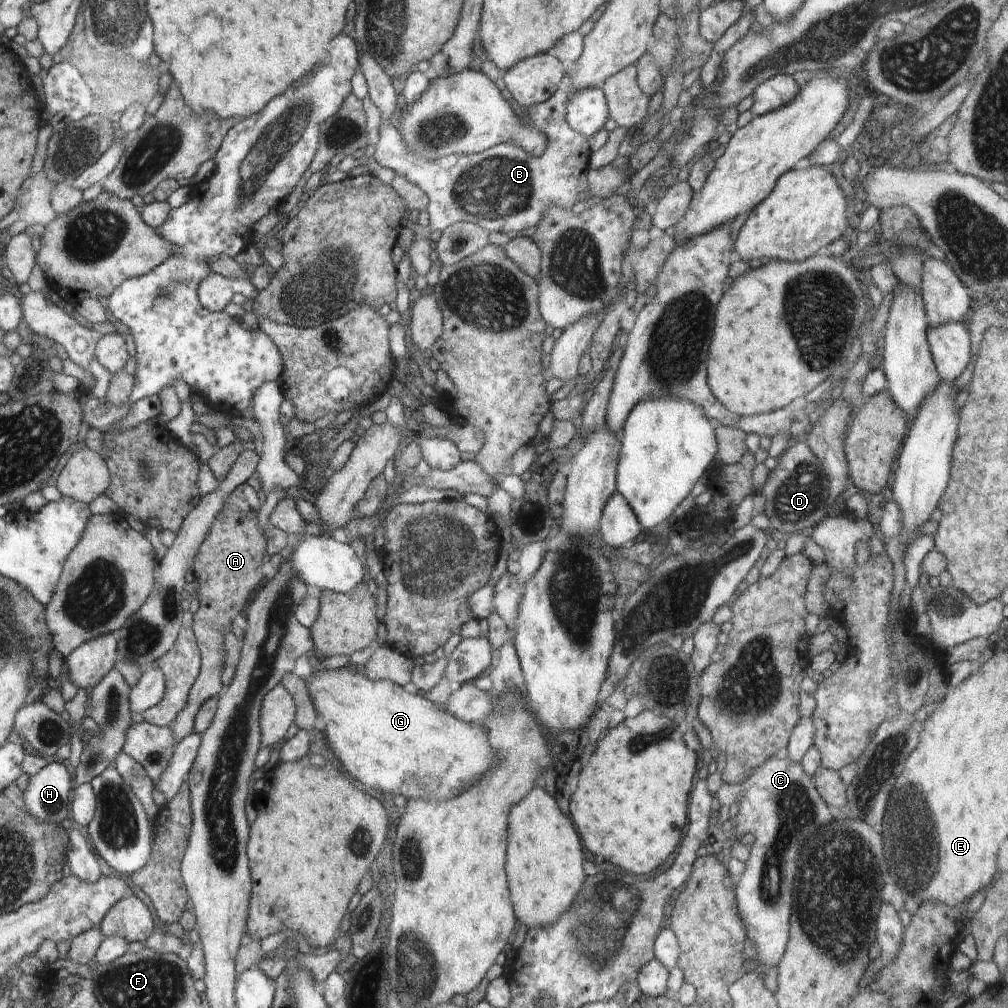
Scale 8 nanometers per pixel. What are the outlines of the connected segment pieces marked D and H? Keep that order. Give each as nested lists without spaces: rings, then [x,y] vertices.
[[[796,442],[784,450],[775,470],[769,472],[762,492],[766,496],[763,512],[770,520],[770,528],[780,532],[797,533],[804,528],[815,527],[834,511],[828,502],[829,480],[823,464],[805,442]]]
[[[50,761],[37,775],[31,776],[28,790],[24,792],[24,802],[29,813],[42,822],[52,824],[61,823],[68,812],[70,812],[70,790],[72,790],[72,780],[68,770],[64,768],[66,763],[56,763]]]

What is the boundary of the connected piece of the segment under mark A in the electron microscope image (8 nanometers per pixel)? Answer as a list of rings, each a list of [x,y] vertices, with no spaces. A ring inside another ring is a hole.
[[[244,483],[228,496],[195,558],[193,570],[199,581],[199,608],[194,614],[194,631],[202,655],[202,669],[192,685],[190,700],[170,724],[176,745],[193,732],[193,724],[202,704],[224,691],[221,681],[225,659],[223,634],[231,630],[234,618],[250,602],[264,577],[261,566],[268,557],[266,530],[262,532],[258,525],[258,510],[262,502],[256,492],[253,486]]]

